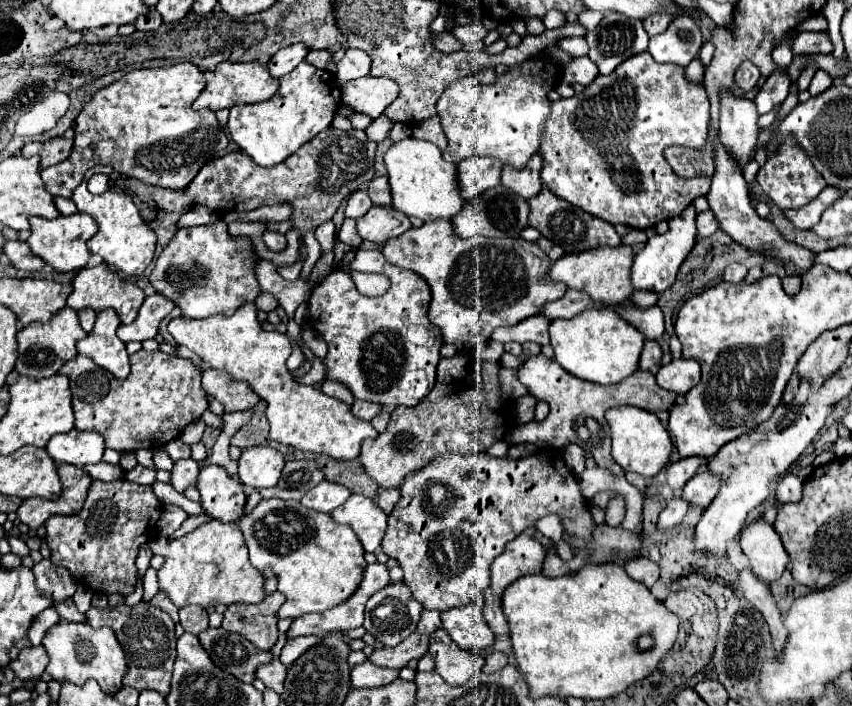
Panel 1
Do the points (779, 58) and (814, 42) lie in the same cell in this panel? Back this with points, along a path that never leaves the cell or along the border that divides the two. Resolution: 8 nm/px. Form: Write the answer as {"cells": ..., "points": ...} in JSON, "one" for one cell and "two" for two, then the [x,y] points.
{"cells":"two","points":[[794,55],[792,51],[792,42],[798,36],[798,32]]}

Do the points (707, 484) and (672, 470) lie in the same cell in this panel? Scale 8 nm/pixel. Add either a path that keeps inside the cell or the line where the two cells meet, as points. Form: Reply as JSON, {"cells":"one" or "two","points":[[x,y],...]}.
{"cells":"two","points":[[680,492],[683,490],[683,487],[685,487],[685,485],[698,473],[698,470],[703,469],[703,467],[705,467]]}

